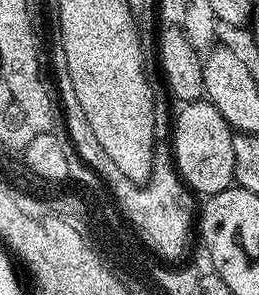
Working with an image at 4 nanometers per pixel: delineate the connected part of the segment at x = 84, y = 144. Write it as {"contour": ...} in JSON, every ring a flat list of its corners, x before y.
{"contour":[[64,79,61,80,60,97,58,93,58,101,64,104,64,122,63,128,68,134,69,140,75,149,77,156,92,170,101,181,107,186,108,192,111,194,113,201,119,208,123,216,123,220,130,226,131,232,139,240,148,241,152,245,153,258,159,259,164,263,176,263,179,257,187,258,192,245,192,233,194,237,194,209,192,213,193,194,186,191,186,186,179,173,173,169,164,169,164,165,160,165,160,169,156,169,156,181,152,181,152,189,132,189,132,185,128,185,128,181,124,181,124,177,120,177,120,173,116,173,116,169,112,169,112,159,110,155,104,157,104,153,100,153,100,149,96,149,96,139,90,131,90,123,86,123,86,115,82,111,82,107,78,103,78,99,72,94,72,82]]}

